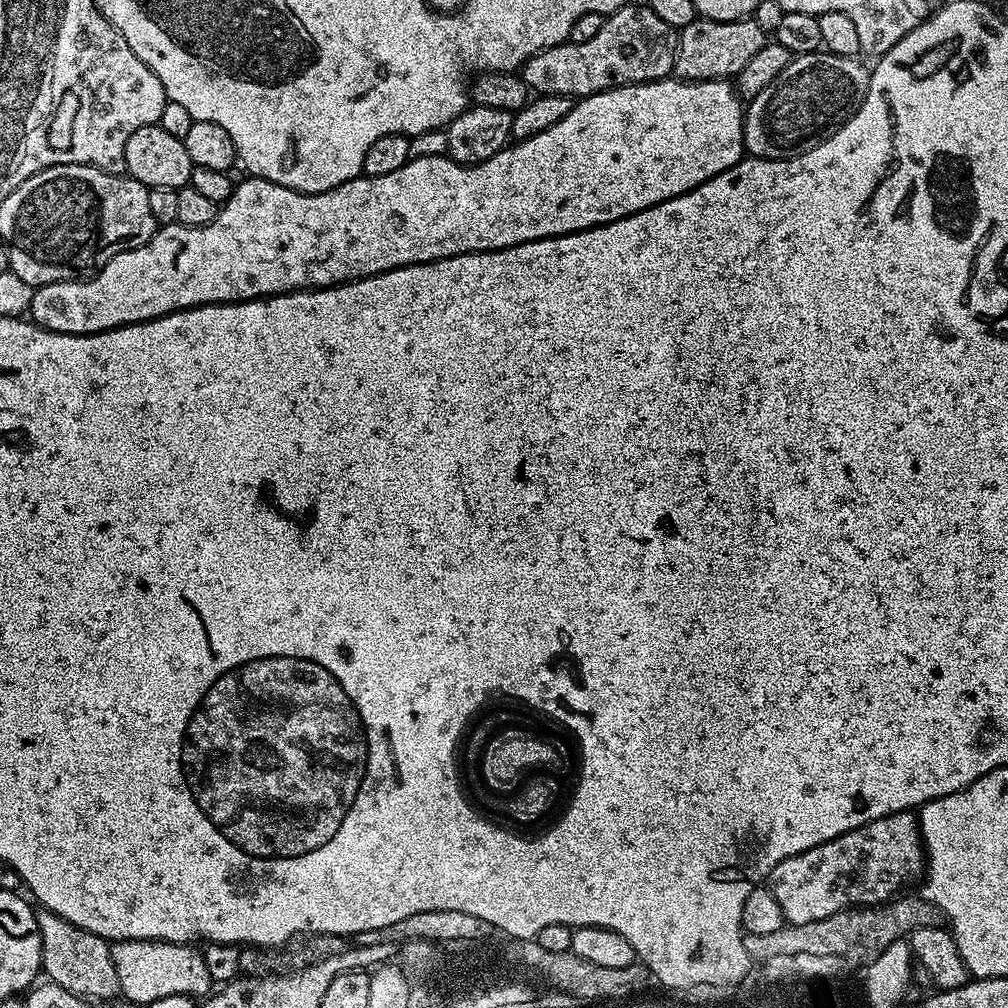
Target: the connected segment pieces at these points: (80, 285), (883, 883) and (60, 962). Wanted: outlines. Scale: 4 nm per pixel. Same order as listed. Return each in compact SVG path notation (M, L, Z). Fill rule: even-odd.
M665 78L648 80L644 84L623 84L621 88L611 88L593 96L577 99L570 114L562 122L554 122L546 130L534 134L525 140L515 141L511 146L494 154L481 164L459 164L448 159L447 155L420 156L410 158L394 174L381 176L355 176L350 182L342 182L334 190L325 192L295 192L293 188L278 186L269 180L249 175L235 185L232 197L217 211L214 222L201 228L185 228L183 224L165 224L142 246L126 250L110 262L106 262L100 271L87 278L63 280L53 284L43 284L32 294L30 319L47 332L65 332L89 336L95 332L105 332L111 328L121 328L123 324L141 324L171 312L180 312L184 308L197 308L203 304L238 304L241 300L258 300L269 296L281 296L283 292L303 292L309 288L332 288L335 284L346 284L350 280L361 280L367 276L376 276L380 272L389 272L395 268L404 268L407 264L429 264L432 260L448 260L452 256L465 256L467 252L497 252L510 246L518 246L535 240L545 240L551 236L565 236L571 232L581 232L587 228L597 228L615 220L638 214L655 204L678 198L702 182L712 180L718 174L730 170L738 161L745 159L744 151L744 113L745 105L735 87L728 80L681 80Z
M899 812L778 862L766 887L778 898L785 921L795 926L830 918L830 914L853 906L879 906L893 899L903 884L916 879L917 883L925 872L926 853L917 813Z
M39 909L36 921L42 938L41 969L51 983L87 999L106 1002L119 995L120 983L117 970L114 969L109 941L66 922L60 915L55 915L48 909Z

